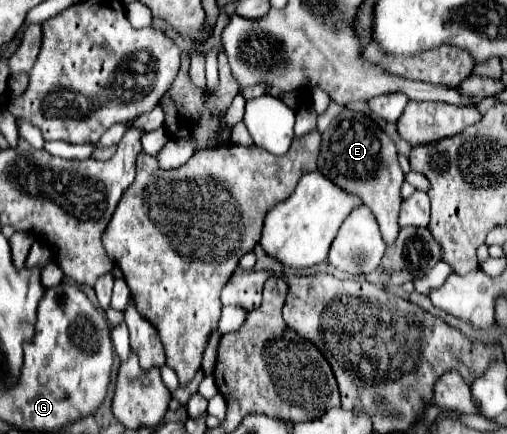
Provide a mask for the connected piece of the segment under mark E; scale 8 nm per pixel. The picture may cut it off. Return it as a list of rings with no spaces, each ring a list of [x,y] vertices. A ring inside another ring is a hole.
[[[343,109],[327,131],[323,133],[321,153],[319,153],[319,171],[337,183],[341,189],[347,189],[349,193],[357,193],[365,207],[371,209],[375,215],[381,235],[387,245],[391,245],[397,239],[399,225],[399,207],[401,207],[401,183],[405,181],[405,175],[397,161],[397,147],[393,139],[367,115]]]

